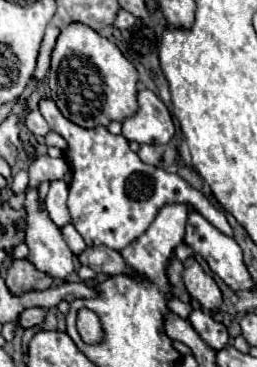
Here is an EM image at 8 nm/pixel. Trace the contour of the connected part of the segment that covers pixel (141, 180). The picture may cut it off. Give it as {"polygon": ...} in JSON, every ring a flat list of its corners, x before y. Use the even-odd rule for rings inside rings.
{"polygon":[[42,98,38,106,50,130,58,132,68,144,64,150,66,162,72,172,68,210,72,224,84,238,86,246,104,244,112,250,126,248,134,238,146,232,154,220,154,214,158,214,158,206,164,206,166,202,190,202,190,206,194,206,194,210,198,210,210,224,232,236,226,216,216,210,202,192,192,188,178,174,170,174,162,168,144,164,138,154,130,150,124,136,114,136,104,126,82,128,70,122,62,116,52,98]]}

